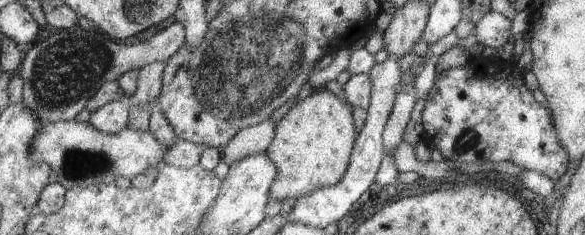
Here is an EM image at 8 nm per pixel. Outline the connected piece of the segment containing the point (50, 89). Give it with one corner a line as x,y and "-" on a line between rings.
175,22
144,43
125,45
106,39
102,32
93,32
90,41
90,31
79,25
76,31
74,28
60,30
60,33
52,31
44,43
42,39
30,45
30,51
23,55
17,73
24,81
24,105
37,115
42,124
52,124
74,120
104,84
118,81
124,73
140,70
153,62
166,63
171,60
186,44
186,27

